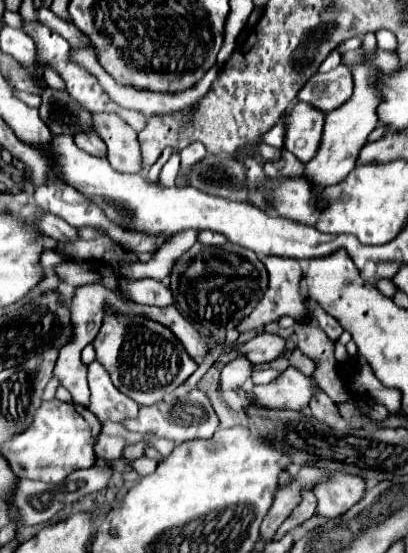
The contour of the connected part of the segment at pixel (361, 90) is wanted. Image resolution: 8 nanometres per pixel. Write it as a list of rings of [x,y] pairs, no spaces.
[[[370,65],[352,67],[354,83],[356,83],[352,99],[344,107],[326,115],[320,149],[316,157],[310,163],[306,163],[306,171],[304,171],[304,177],[312,185],[314,193],[322,193],[326,187],[338,185],[356,167],[354,161],[360,147],[366,143],[368,133],[378,125],[376,123],[376,91],[372,91],[372,71],[378,71],[378,69]]]

